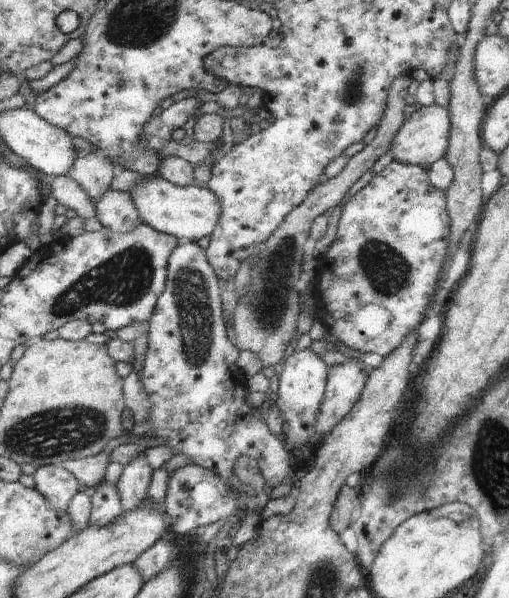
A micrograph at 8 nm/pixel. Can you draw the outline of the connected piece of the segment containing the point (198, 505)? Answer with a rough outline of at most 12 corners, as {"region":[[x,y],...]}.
{"region":[[191,465],[170,476],[169,532],[239,513],[241,498],[215,470]]}

